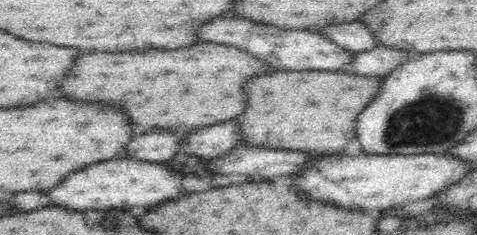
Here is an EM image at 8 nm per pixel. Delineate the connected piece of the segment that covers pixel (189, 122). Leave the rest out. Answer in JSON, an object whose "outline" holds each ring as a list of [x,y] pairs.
{"outline":[[[196,44],[190,48],[178,50],[134,50],[122,54],[88,54],[78,58],[74,70],[60,84],[60,92],[84,102],[106,102],[116,104],[126,110],[132,118],[134,134],[142,136],[154,132],[154,128],[164,128],[170,132],[184,134],[186,130],[198,130],[212,124],[220,124],[236,118],[246,110],[246,94],[244,84],[254,76],[272,74],[274,70],[262,62],[258,62],[252,54],[246,54],[234,46],[220,44]]]}

